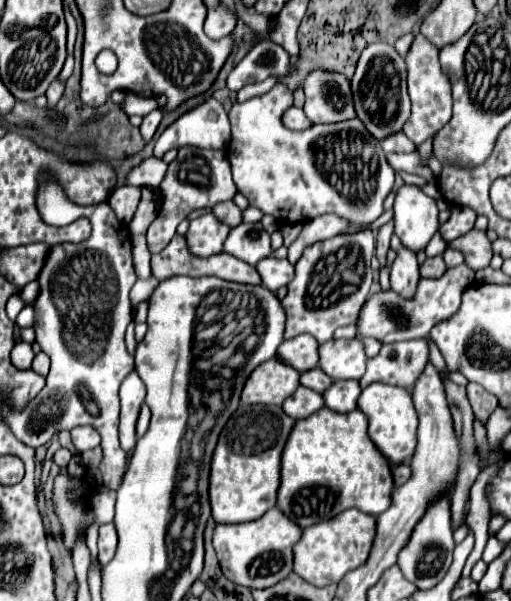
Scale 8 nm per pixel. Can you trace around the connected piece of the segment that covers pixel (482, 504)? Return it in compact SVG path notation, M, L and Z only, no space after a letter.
M482 470L470 490L470 507L465 522L474 532L475 544L462 570L462 577L469 577L473 566L481 560L482 553L489 539L488 524L491 518L488 500L484 494L492 470Z

